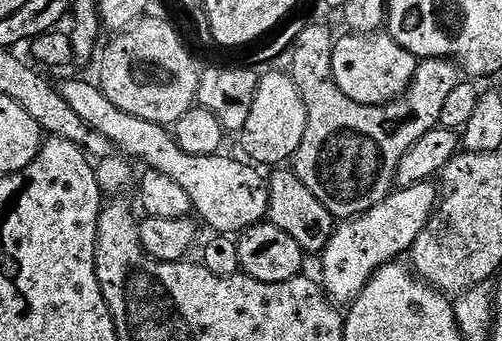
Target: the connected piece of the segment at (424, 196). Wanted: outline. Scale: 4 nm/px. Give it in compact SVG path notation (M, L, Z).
M423 181L405 189L397 188L386 200L378 203L378 207L360 217L341 220L332 230L330 243L326 243L324 252L318 257L318 281L328 294L328 300L340 307L351 306L383 265L393 264L411 250L437 204L437 186L432 181Z

